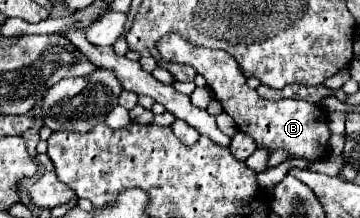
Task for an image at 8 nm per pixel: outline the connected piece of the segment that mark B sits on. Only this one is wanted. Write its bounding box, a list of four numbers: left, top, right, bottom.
[158,32,330,162]

